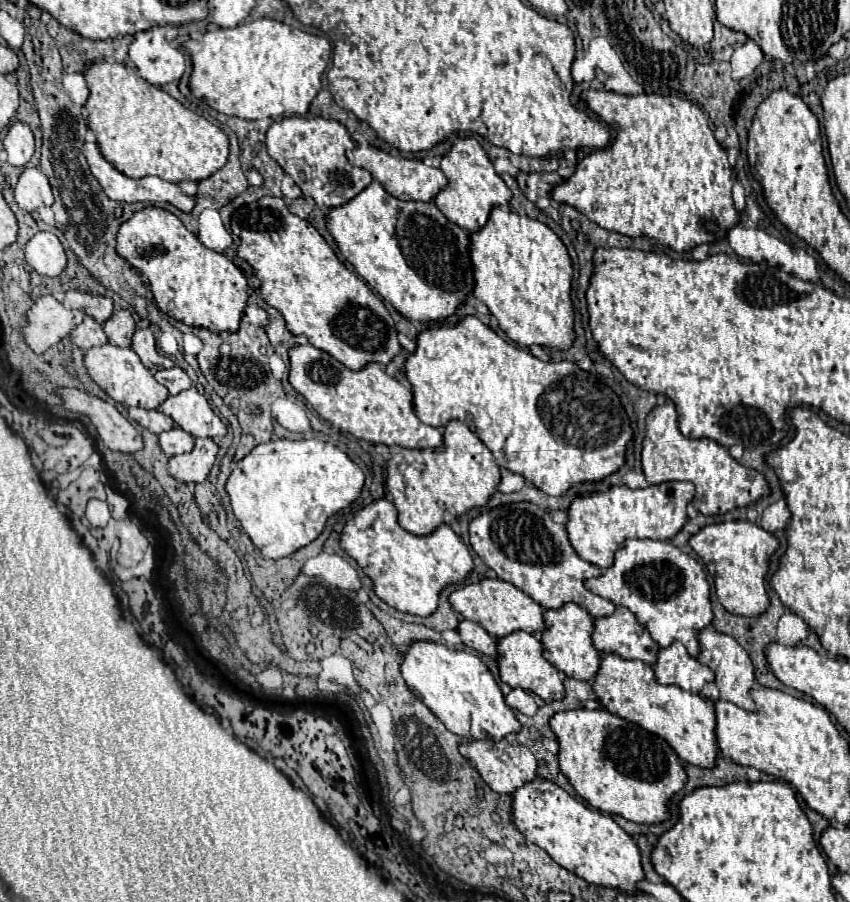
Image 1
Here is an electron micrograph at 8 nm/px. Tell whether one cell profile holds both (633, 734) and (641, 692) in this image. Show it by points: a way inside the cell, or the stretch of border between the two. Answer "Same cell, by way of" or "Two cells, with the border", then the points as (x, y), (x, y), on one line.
Two cells, with the border (602, 708), (664, 739), (675, 750), (675, 753), (682, 759), (684, 764)

